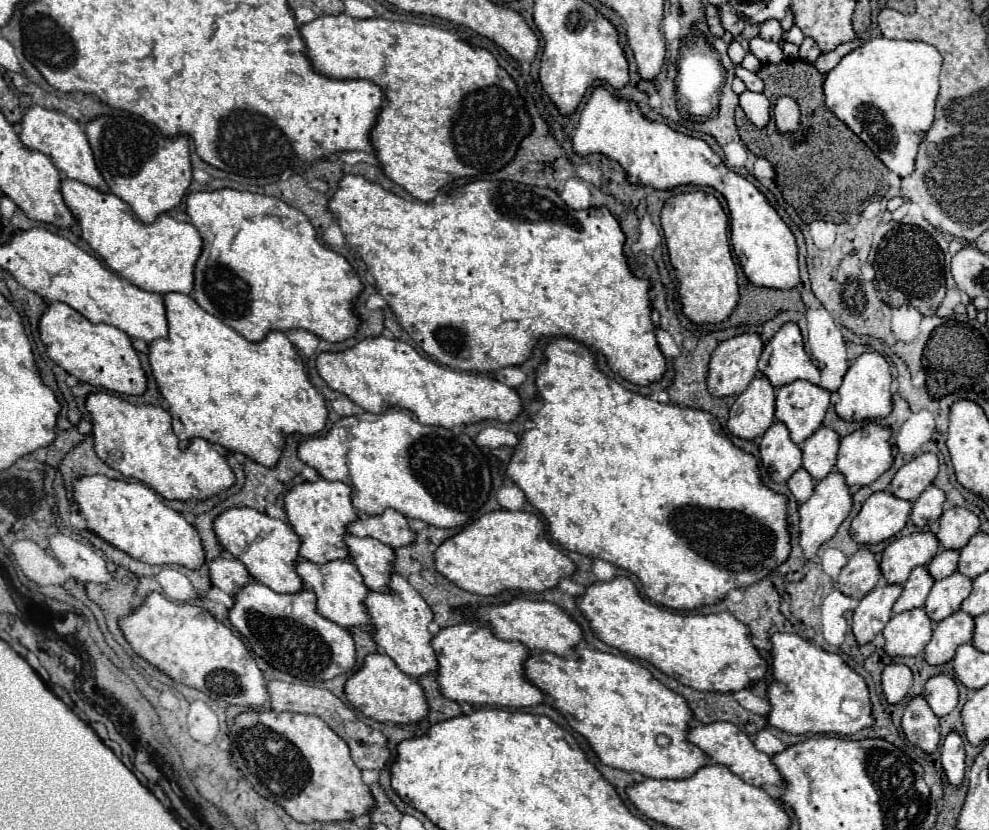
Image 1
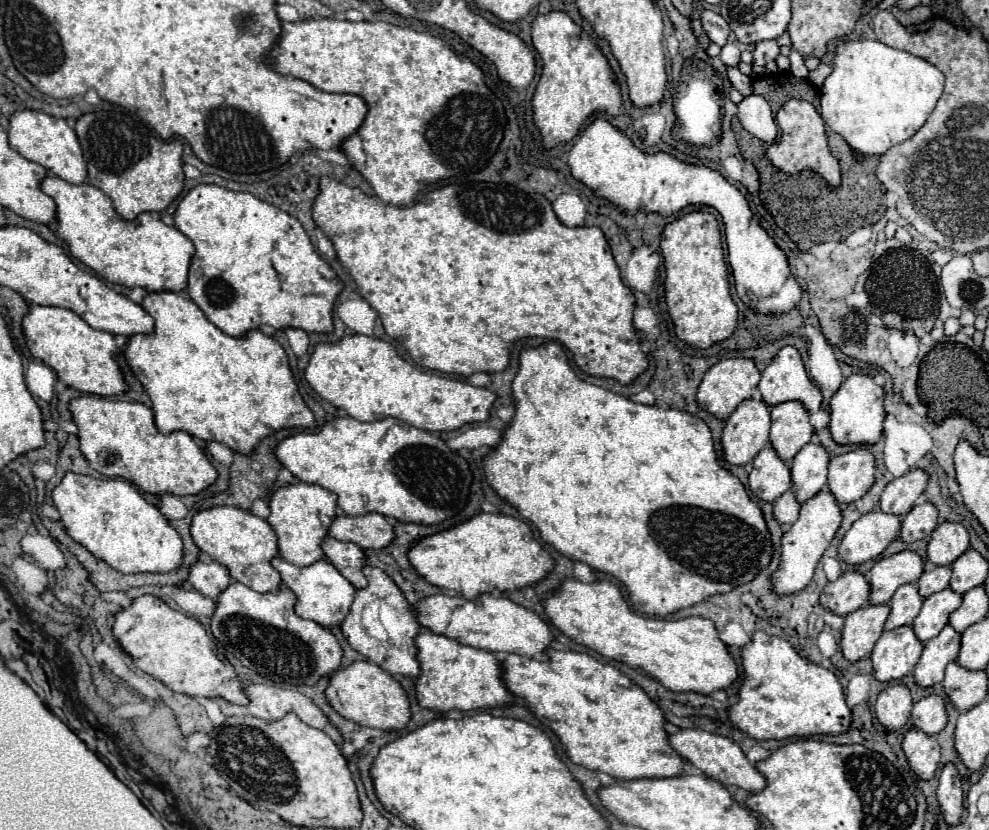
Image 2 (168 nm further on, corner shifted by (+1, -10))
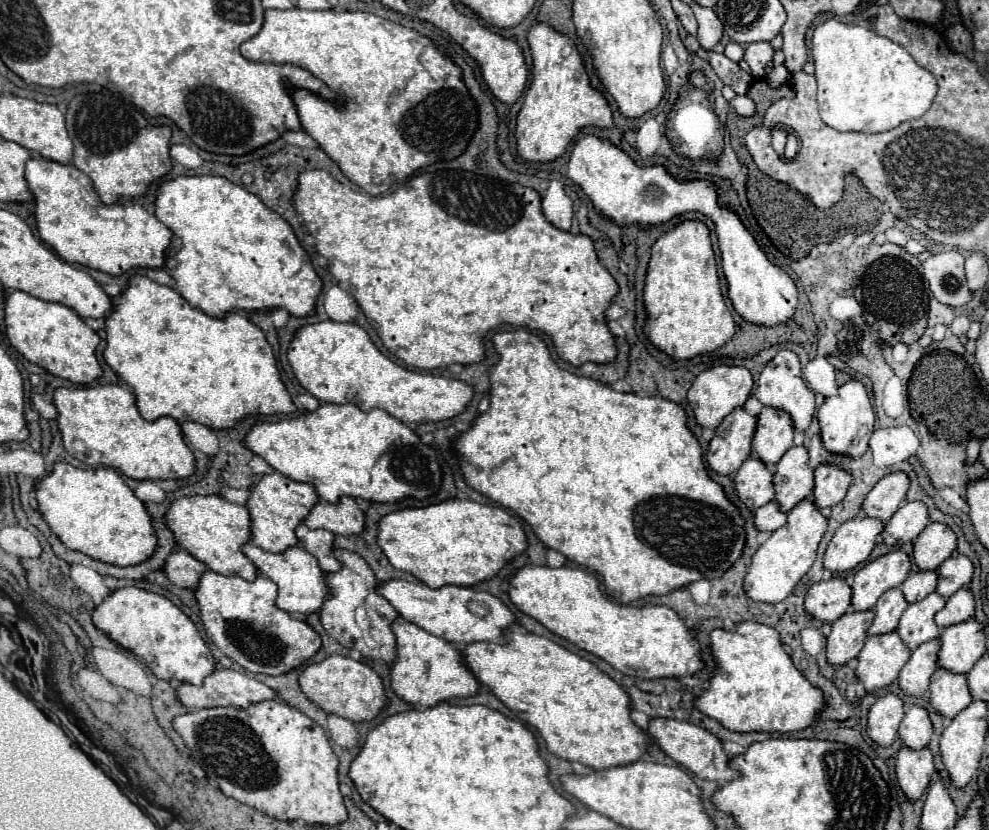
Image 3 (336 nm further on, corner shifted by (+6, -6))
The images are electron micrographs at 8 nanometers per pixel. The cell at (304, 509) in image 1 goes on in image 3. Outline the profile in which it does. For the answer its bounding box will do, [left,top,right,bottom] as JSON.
[247,472,317,552]

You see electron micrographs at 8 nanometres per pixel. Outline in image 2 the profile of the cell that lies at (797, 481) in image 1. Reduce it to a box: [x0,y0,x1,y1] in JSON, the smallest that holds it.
[774,490,800,526]

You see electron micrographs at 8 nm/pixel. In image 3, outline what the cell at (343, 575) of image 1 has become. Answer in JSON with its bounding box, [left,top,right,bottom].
[243,542,329,614]

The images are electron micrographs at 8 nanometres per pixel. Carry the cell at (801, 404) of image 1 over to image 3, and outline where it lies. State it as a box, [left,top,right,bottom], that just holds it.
[751,408,793,466]

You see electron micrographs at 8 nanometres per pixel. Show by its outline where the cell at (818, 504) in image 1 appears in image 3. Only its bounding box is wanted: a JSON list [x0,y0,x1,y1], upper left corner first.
[743,498,827,602]

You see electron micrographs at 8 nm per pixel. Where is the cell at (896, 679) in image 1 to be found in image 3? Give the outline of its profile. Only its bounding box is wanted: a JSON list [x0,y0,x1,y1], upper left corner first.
[867,694,905,748]

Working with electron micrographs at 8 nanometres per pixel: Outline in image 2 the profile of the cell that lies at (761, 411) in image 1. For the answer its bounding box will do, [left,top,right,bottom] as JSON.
[722,400,770,466]

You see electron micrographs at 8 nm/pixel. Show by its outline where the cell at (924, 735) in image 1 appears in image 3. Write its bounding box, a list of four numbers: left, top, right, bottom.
[895,748,933,802]

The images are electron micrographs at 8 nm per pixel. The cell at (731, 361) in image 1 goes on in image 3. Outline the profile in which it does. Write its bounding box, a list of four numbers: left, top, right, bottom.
[687,366,753,428]

